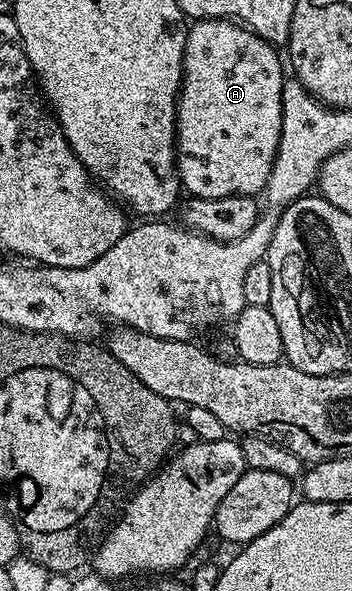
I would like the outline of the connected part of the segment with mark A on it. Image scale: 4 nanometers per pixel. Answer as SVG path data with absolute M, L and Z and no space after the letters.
M201 18L188 26L186 48L184 49L184 79L180 82L180 96L176 100L176 168L180 171L180 185L194 198L229 198L235 194L256 196L267 187L272 178L272 165L278 152L280 133L282 132L282 92L286 75L280 63L281 51L272 43L259 38L247 26L241 26L235 20L227 18Z

